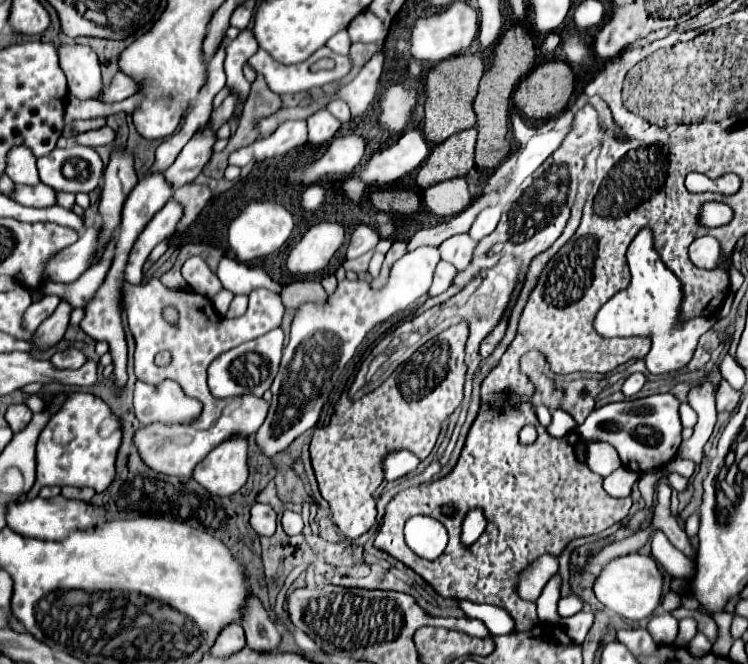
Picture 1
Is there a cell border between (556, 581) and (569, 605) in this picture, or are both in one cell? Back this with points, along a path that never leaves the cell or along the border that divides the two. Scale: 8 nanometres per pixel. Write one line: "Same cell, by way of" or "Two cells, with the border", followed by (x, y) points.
Two cells, with the border (561, 598), (557, 604), (557, 612), (561, 618)

